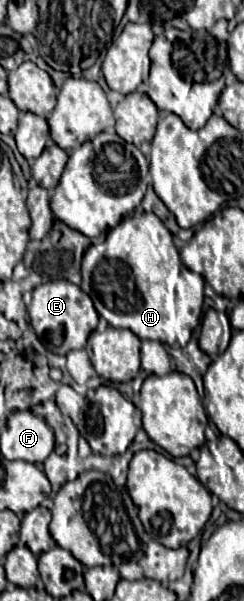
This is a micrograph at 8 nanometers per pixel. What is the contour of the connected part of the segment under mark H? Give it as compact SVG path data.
M155 214L123 218L117 228L109 230L103 244L91 246L85 252L81 264L81 277L80 288L91 297L99 316L103 316L113 328L127 328L135 332L139 338L157 340L169 344L171 348L183 348L191 338L191 332L201 322L205 281L199 274L188 270L185 272L180 254L173 246L173 234Z

